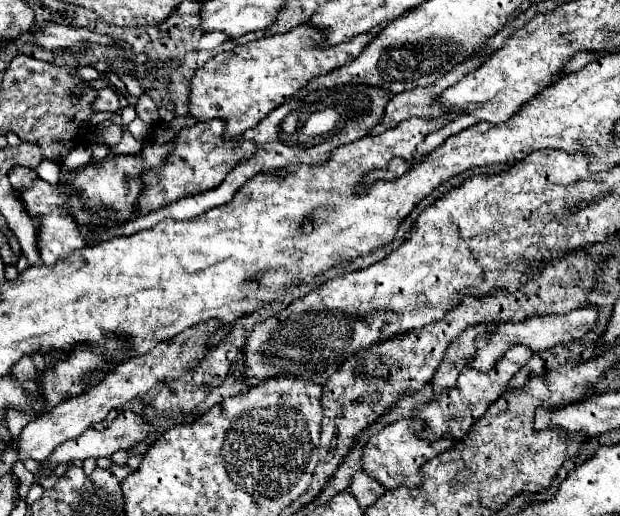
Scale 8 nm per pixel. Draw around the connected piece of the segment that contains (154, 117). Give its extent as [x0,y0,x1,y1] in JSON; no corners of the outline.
[134,95,158,125]

